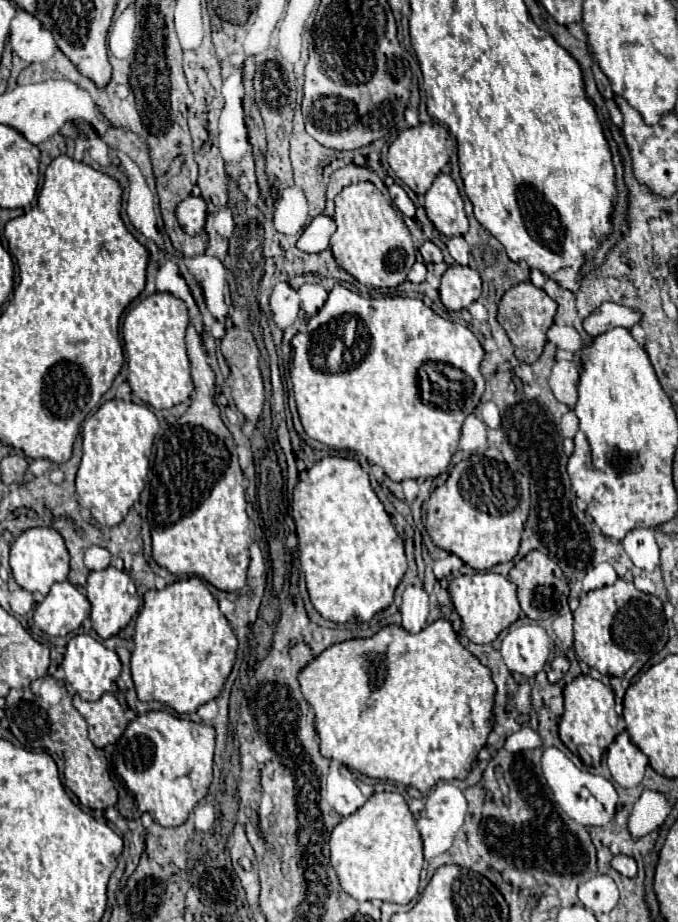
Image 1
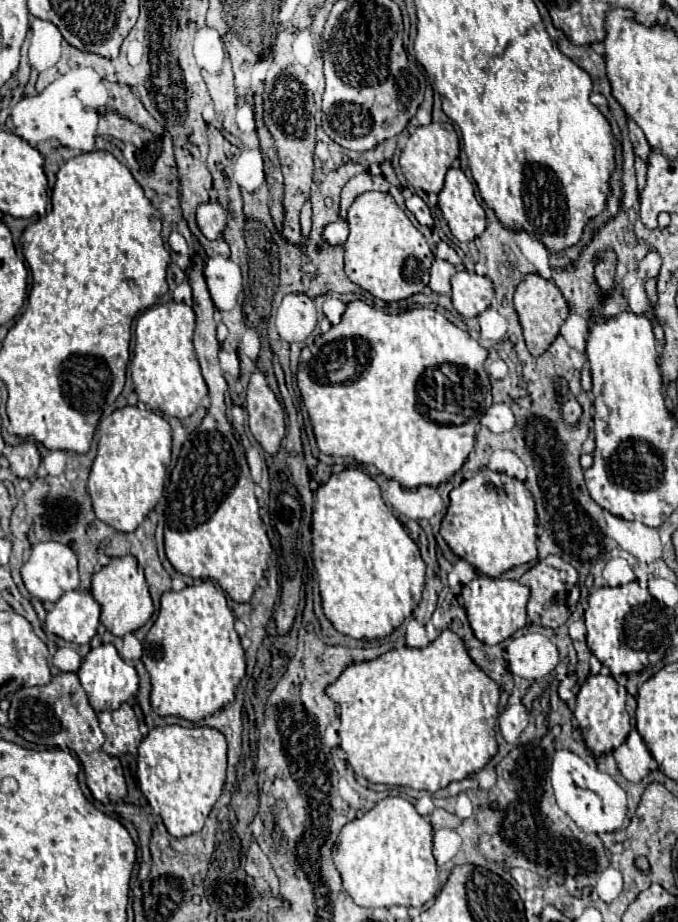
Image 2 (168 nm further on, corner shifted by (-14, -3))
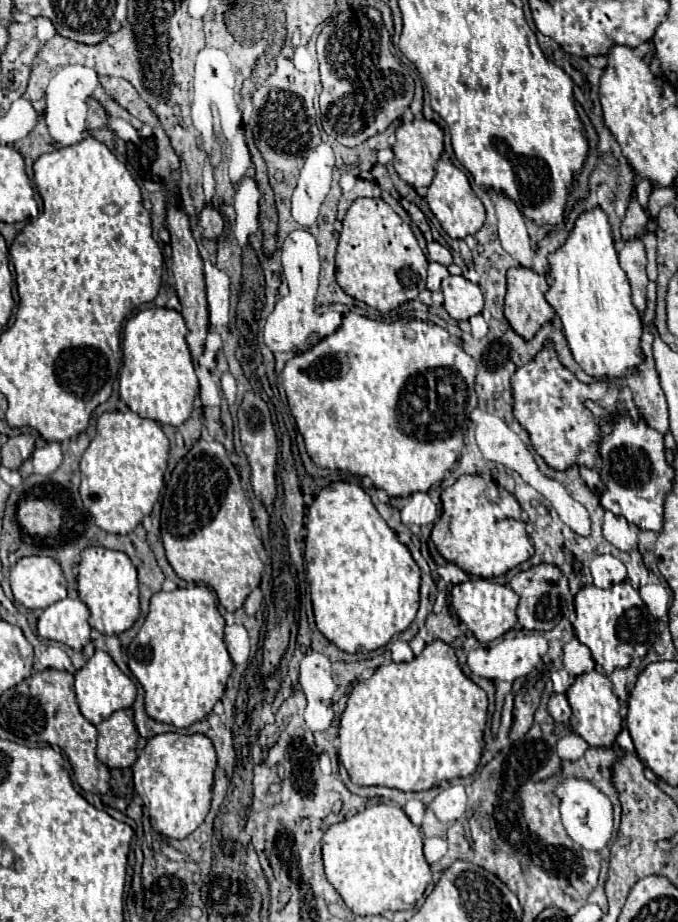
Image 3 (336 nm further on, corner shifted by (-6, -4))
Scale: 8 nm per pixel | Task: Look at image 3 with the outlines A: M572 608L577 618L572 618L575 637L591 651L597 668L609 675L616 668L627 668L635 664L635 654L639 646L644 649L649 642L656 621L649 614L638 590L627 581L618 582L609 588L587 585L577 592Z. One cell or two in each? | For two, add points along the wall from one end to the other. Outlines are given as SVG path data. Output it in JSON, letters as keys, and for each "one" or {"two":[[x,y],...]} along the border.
{"A":"one"}

